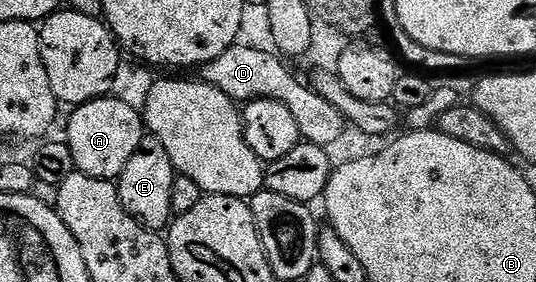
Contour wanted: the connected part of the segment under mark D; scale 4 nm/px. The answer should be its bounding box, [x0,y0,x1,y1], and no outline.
[199,44,346,148]

